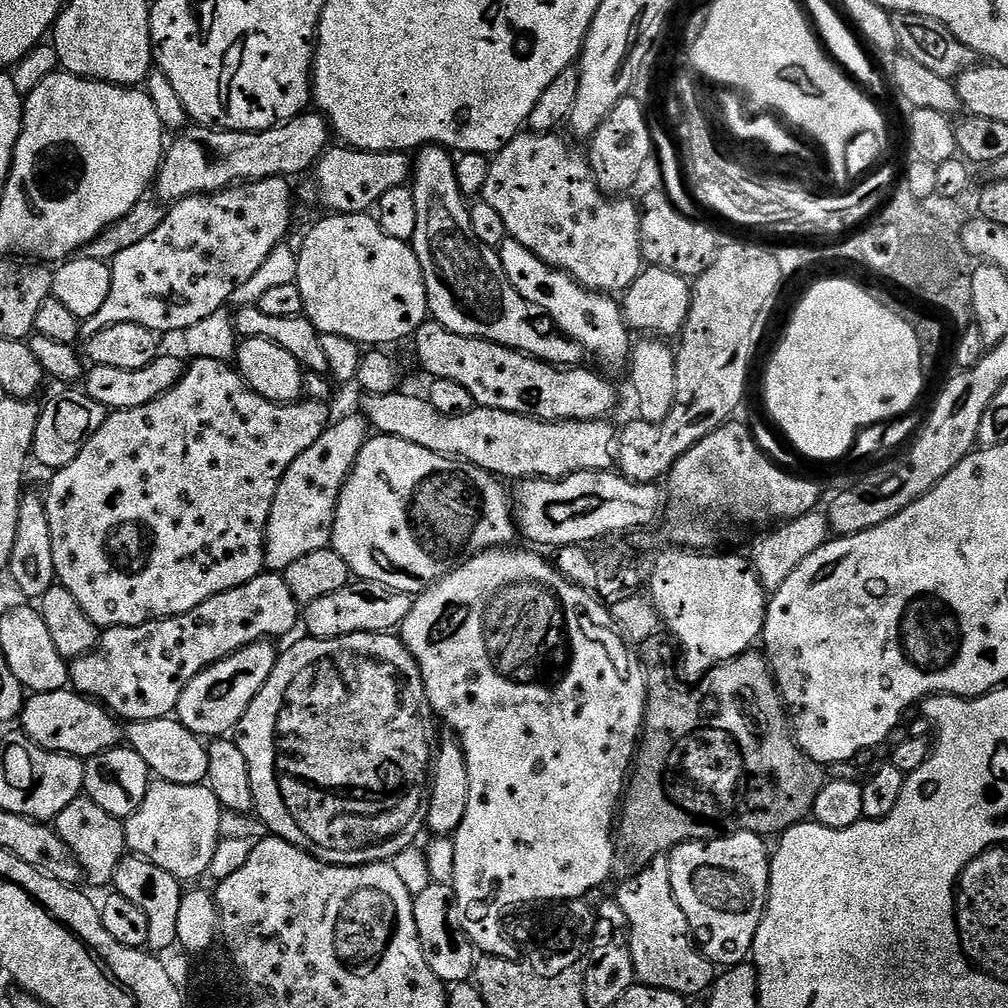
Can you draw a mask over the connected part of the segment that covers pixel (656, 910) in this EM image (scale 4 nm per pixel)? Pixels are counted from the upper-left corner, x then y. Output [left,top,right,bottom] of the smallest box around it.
[614,858,718,998]

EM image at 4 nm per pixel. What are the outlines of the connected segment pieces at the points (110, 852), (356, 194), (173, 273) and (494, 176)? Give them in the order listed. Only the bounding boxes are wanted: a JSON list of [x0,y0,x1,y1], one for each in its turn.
[[54,798,128,888],[314,146,412,214],[80,176,292,338],[482,130,646,294]]

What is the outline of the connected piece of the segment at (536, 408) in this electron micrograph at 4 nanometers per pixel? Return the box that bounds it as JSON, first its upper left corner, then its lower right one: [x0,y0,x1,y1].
[416,319,616,420]

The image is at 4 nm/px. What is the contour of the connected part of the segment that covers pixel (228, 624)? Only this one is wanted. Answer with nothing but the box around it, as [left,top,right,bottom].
[68,570,301,722]

